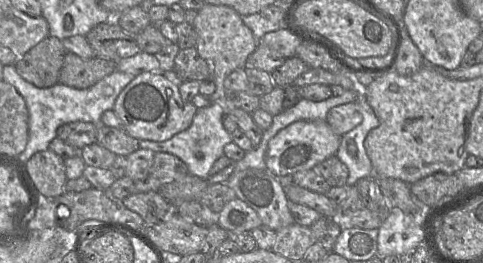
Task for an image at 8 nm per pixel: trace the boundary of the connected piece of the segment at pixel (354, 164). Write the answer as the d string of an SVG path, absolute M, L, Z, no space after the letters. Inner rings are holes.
M363 91L358 103L362 107L362 122L341 137L337 157L348 167L347 185L356 185L361 178L373 176L373 166L367 155L364 141L367 134L379 125L374 110L366 101Z

